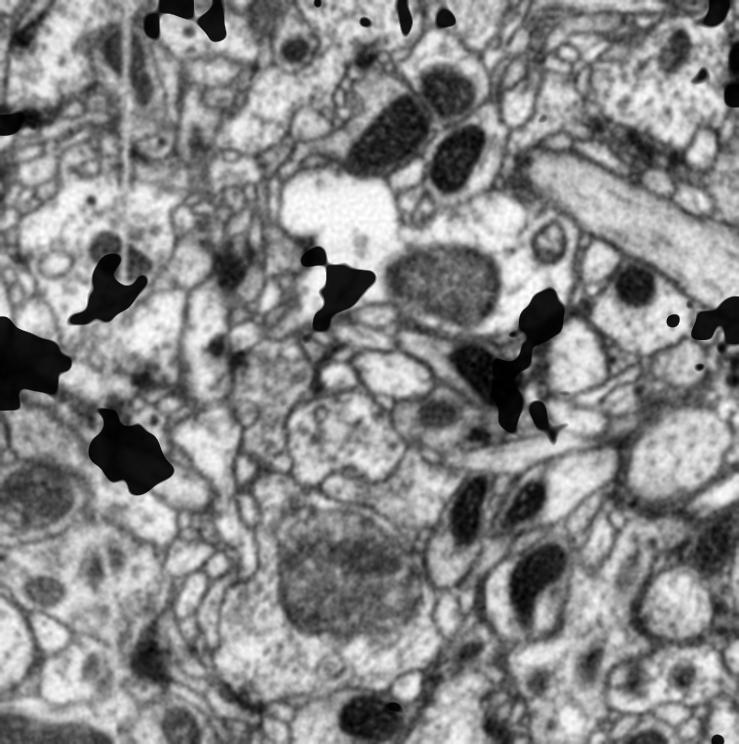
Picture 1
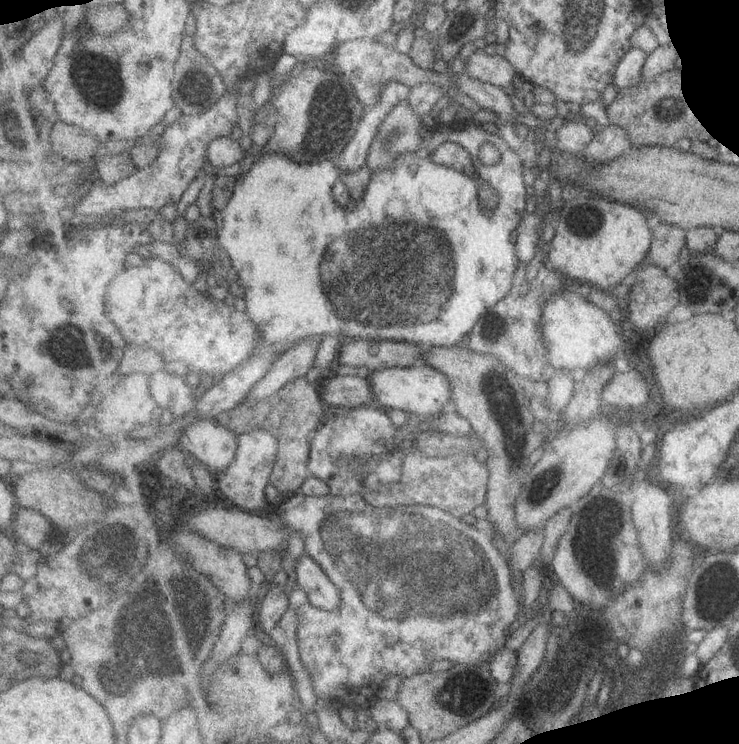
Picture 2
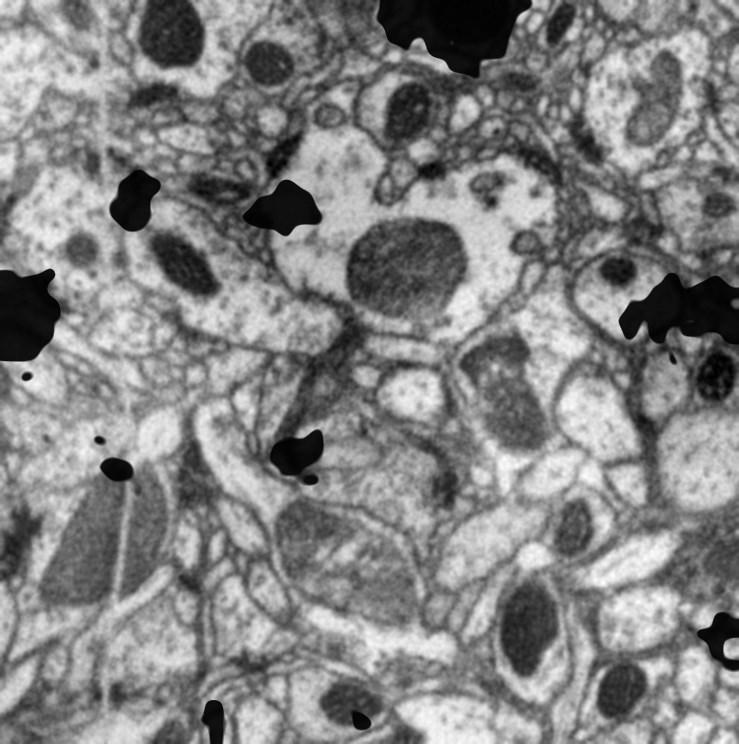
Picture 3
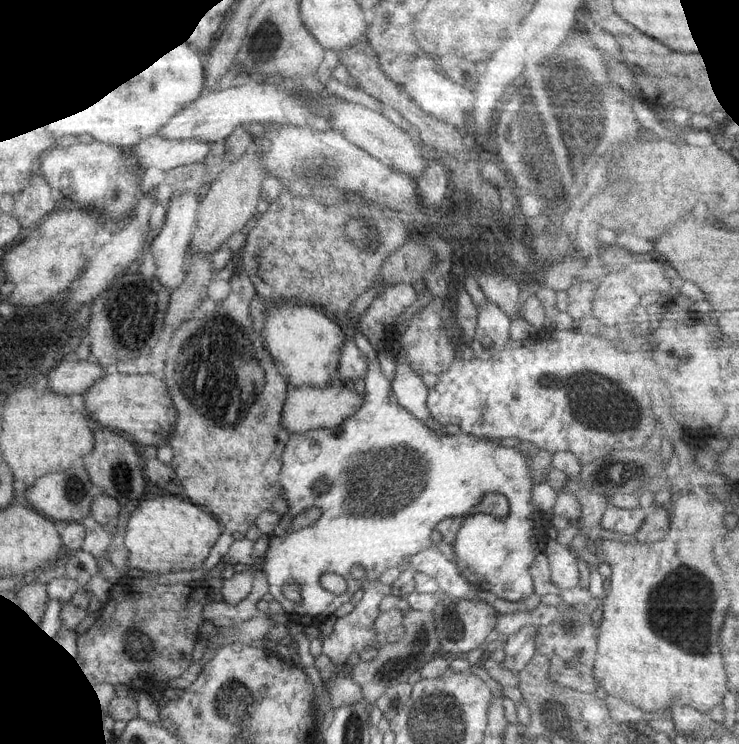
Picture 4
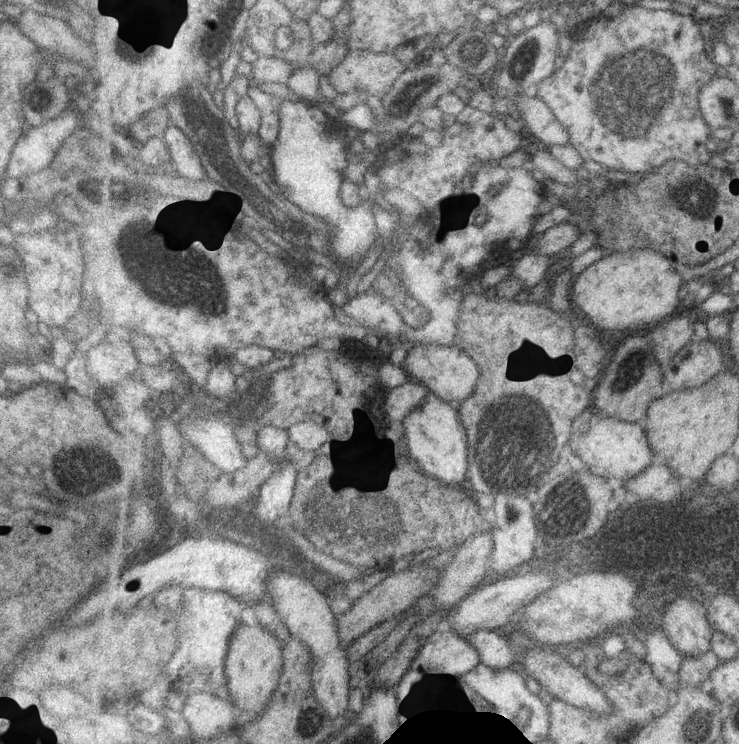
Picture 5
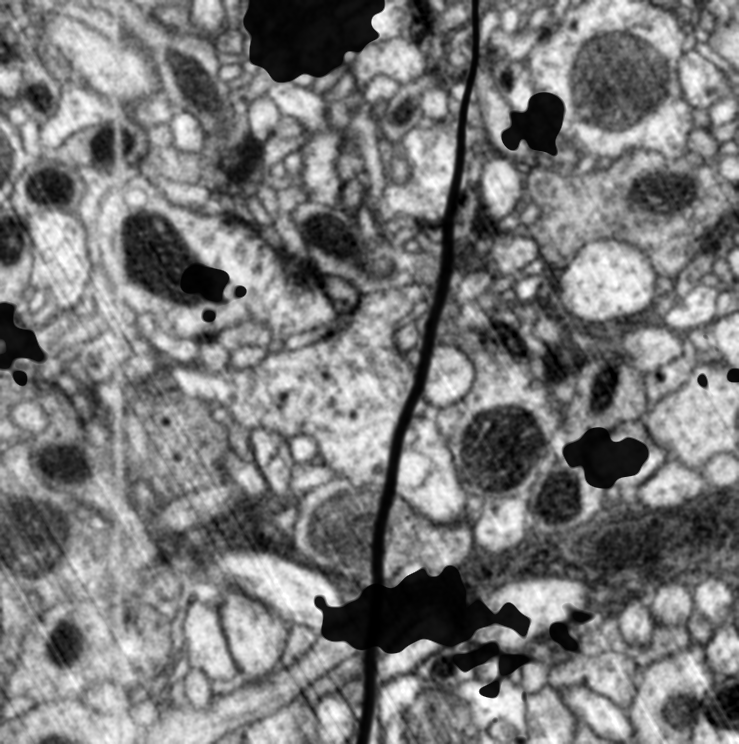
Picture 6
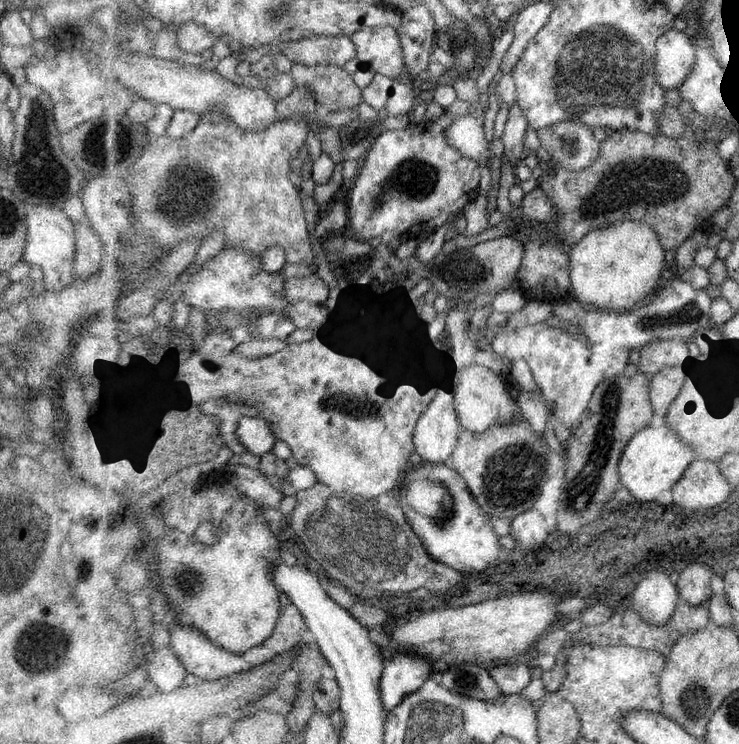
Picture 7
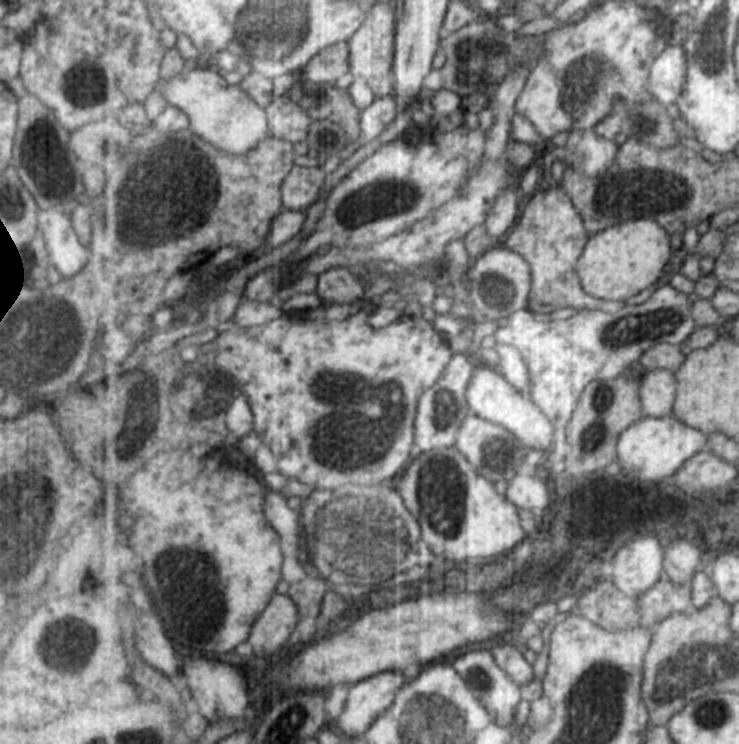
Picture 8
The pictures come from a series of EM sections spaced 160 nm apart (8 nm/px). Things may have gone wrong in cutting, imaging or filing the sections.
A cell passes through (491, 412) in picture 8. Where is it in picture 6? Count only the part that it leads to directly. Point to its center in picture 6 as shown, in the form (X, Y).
(446, 372)

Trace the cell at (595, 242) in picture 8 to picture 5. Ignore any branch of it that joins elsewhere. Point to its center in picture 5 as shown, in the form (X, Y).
(634, 291)

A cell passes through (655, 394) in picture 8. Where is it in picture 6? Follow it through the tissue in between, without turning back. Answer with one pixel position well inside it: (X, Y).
(666, 380)

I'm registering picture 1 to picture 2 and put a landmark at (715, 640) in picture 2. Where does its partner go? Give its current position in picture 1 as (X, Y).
(615, 723)

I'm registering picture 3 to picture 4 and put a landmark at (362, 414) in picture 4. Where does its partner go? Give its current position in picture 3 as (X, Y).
(394, 334)

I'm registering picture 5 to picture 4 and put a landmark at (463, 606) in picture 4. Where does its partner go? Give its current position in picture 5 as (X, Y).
(369, 110)

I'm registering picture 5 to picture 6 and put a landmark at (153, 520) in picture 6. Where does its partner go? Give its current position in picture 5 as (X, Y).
(155, 520)

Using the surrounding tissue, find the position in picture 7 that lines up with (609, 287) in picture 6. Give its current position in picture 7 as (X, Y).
(618, 285)

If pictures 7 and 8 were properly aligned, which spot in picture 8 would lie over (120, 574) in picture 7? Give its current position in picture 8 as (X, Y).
(130, 568)

